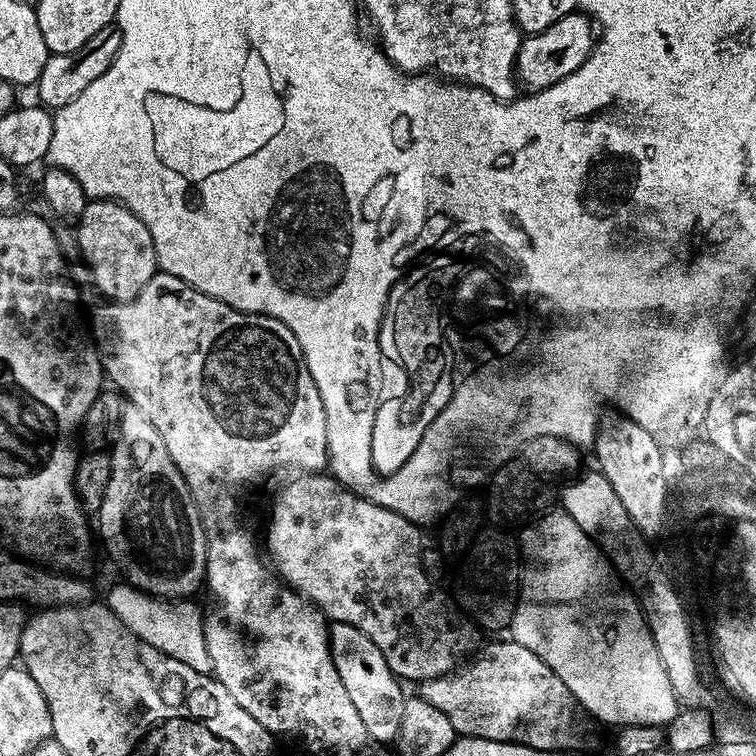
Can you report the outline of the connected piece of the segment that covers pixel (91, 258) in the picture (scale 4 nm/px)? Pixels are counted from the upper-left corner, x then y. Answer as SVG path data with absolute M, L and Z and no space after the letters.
M93 199L80 215L74 231L78 253L80 252L85 266L88 267L89 274L92 275L93 286L104 295L101 297L112 302L132 300L142 290L142 286L146 286L146 282L150 282L150 278L156 275L158 269L150 230L146 230L144 223L123 204L117 204L115 200Z

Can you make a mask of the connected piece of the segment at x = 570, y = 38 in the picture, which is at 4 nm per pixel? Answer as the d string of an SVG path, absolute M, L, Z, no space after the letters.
M580 10L566 14L566 18L558 18L558 22L546 26L546 30L525 35L516 55L517 81L523 87L525 84L529 93L540 92L554 86L554 82L562 82L566 74L574 74L574 70L582 66L597 39L598 32L593 21Z

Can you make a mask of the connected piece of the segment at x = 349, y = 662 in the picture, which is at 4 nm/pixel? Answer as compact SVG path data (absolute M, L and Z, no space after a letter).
M333 623L328 630L330 654L334 658L334 670L338 670L338 678L342 678L342 686L346 686L346 694L350 694L350 702L362 717L366 730L378 742L395 741L398 726L402 722L402 706L406 699L401 681L386 666L386 658L382 658L382 650L358 630L358 626Z

